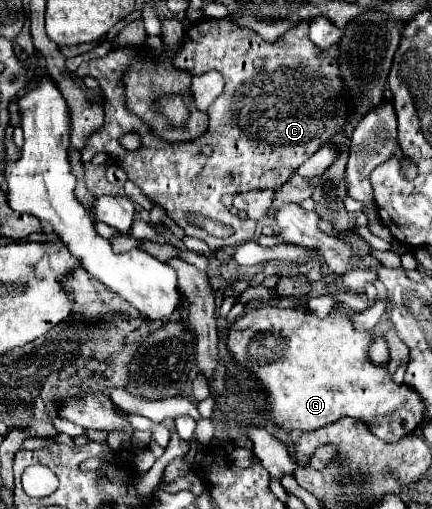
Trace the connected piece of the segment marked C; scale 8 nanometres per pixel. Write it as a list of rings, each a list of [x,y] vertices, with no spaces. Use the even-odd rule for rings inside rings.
[[[230,16],[192,22],[184,30],[172,64],[192,76],[210,70],[218,70],[224,76],[224,92],[208,108],[208,130],[192,142],[166,142],[128,110],[122,78],[132,60],[148,56],[144,48],[114,48],[104,58],[82,62],[76,78],[92,76],[104,92],[104,124],[86,140],[86,146],[80,150],[82,160],[90,160],[96,152],[108,154],[128,174],[128,180],[140,186],[154,204],[162,206],[188,236],[204,240],[214,252],[252,240],[256,222],[231,214],[222,204],[222,196],[246,190],[278,190],[306,158],[316,154],[346,126],[346,114],[342,102],[338,102],[342,100],[338,44],[330,50],[318,50],[308,38],[308,26],[310,22],[300,22],[300,26],[290,28],[278,42],[266,42],[254,30],[234,26],[234,18]],[[334,102],[338,104],[332,108]],[[132,130],[142,136],[142,148],[136,152],[122,148],[118,142],[122,134]],[[188,214],[200,214],[232,226],[234,236],[210,236],[204,228],[190,222]]]

